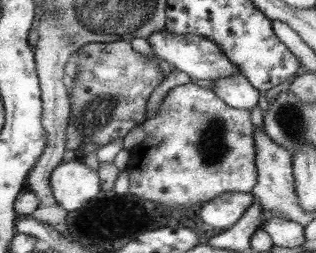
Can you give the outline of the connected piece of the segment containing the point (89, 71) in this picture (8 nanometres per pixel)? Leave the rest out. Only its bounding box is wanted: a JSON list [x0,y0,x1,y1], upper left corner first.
[66,41,164,151]

